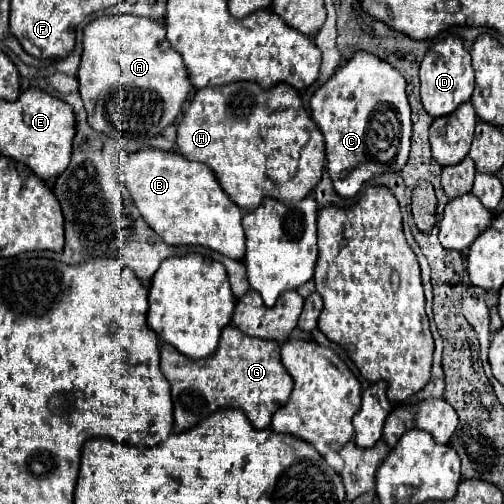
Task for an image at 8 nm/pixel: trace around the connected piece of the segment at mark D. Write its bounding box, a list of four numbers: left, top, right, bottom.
[420,37,474,117]

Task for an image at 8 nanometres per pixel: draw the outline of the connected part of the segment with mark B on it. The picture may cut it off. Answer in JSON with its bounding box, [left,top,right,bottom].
[122,149,244,259]

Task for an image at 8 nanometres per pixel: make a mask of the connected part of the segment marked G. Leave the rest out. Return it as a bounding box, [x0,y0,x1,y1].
[160,325,294,431]

